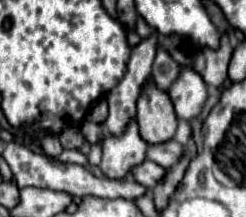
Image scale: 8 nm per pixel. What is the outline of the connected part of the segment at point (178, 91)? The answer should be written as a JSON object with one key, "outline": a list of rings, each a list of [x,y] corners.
{"outline":[[[184,66],[180,68],[178,78],[172,82],[168,94],[174,102],[178,118],[190,122],[202,112],[206,102],[206,82],[192,66]]]}

